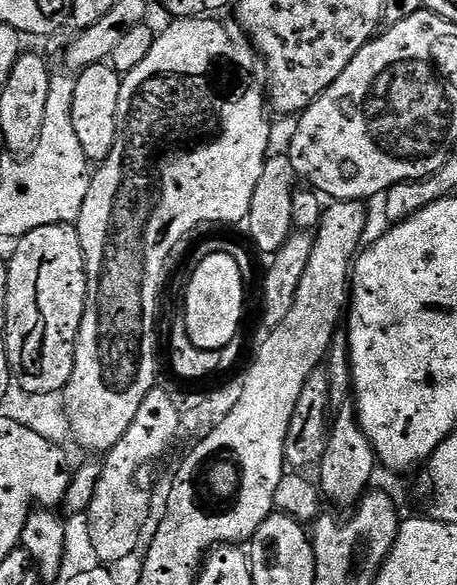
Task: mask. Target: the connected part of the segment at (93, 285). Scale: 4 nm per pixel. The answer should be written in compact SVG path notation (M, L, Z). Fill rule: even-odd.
M215 17L202 19L176 19L168 22L164 31L160 30L153 41L153 49L145 56L145 61L137 65L130 73L122 76L121 97L117 101L117 133L115 144L105 162L98 164L92 174L89 193L85 205L81 205L78 229L81 237L81 249L87 262L87 304L83 314L83 324L79 330L79 341L75 345L75 364L65 388L69 425L76 441L87 453L106 453L125 437L125 429L141 409L141 401L157 385L155 379L155 314L159 311L159 294L163 291L163 274L167 271L167 258L171 250L202 223L239 223L246 220L249 213L249 201L253 201L253 189L257 189L257 180L261 169L267 163L271 147L271 123L267 120L269 97L265 92L265 75L261 70L261 60L254 48L236 32L231 33L225 24L218 23ZM219 91L227 91L227 99Z

